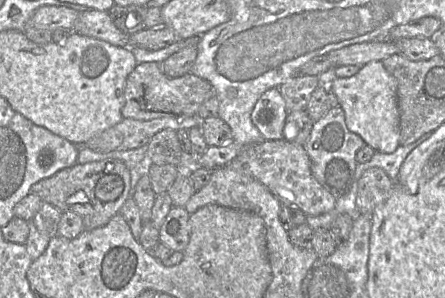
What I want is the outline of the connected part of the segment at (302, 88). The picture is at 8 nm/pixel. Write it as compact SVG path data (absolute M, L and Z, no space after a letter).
M296 75L281 84L278 88L287 112L306 109L311 94L318 86L318 77L312 75Z

